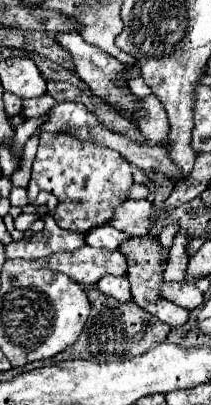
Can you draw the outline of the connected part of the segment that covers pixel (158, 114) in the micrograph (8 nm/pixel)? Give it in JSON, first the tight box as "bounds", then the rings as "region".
{"bounds":[137,94,167,144],"region":[[[151,94],[143,98],[143,112],[145,116],[137,120],[139,132],[153,144],[163,144],[167,140],[167,114],[161,102]]]}

